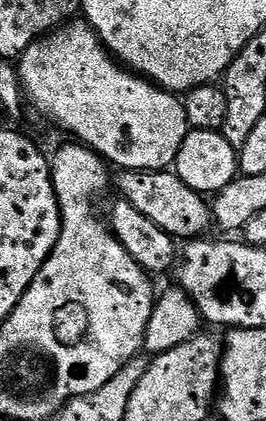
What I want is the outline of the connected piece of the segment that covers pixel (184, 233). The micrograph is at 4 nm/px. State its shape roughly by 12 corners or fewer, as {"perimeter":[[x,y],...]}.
{"perimeter":[[123,169],[120,196],[175,239],[214,224],[210,202],[173,171]]}

